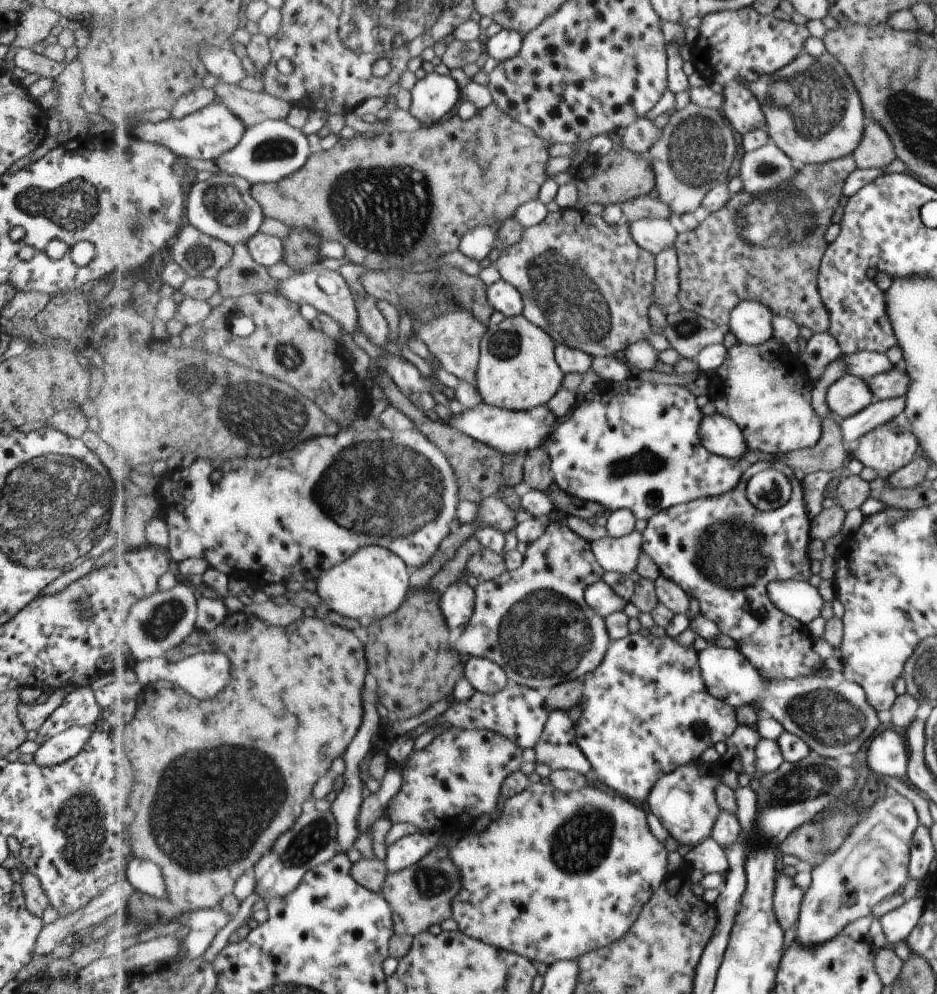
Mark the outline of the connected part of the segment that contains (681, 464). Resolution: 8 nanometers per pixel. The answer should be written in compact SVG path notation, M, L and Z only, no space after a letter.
M631 377L621 383L612 383L610 389L603 390L599 395L599 390L594 388L589 391L582 399L578 406L574 409L570 418L565 420L552 433L552 436L546 441L545 448L552 461L552 473L557 486L565 493L580 499L581 501L599 502L603 507L615 512L621 509L629 509L639 520L643 519L647 522L662 512L663 510L672 508L681 503L687 503L699 498L710 498L711 496L721 496L725 492L731 492L737 488L737 484L741 482L741 476L744 472L739 466L739 460L726 458L708 452L702 444L702 437L699 430L702 427L703 412L699 408L697 396L694 396L684 386L675 384L653 384L647 381L641 381L637 377Z

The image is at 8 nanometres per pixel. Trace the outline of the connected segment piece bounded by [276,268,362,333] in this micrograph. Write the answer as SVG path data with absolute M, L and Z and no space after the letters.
M312 268L307 272L298 273L291 278L279 281L276 294L285 296L287 300L295 302L299 306L312 305L318 313L325 313L332 317L346 333L362 331L351 288L338 271L328 270L323 272L318 268Z

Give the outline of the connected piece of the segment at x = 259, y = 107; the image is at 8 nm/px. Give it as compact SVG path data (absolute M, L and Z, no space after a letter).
M218 81L212 88L215 96L224 103L247 128L269 120L285 120L294 106L271 94L251 92L241 86Z

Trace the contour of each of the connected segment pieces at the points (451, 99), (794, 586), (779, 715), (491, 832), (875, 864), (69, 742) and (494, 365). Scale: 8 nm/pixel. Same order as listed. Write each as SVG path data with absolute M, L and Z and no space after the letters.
M431 73L418 80L410 91L409 113L424 126L433 126L453 112L463 89L451 76Z
M775 581L770 583L769 592L773 604L777 604L781 612L802 624L808 624L818 614L817 592L806 583Z
M708 645L699 653L699 668L710 693L718 699L726 701L736 710L743 706L755 706L761 714L775 718L784 731L801 737L819 757L835 759L841 754L855 754L859 746L873 734L877 728L875 708L867 701L865 690L859 684L846 681L840 675L831 676L799 676L796 678L773 678L769 680L763 672L755 668L755 664L743 655L738 648L722 648L719 645Z
M551 781L547 784L545 782L531 783L527 790L523 790L520 794L506 801L502 814L485 830L480 833L467 830L461 840L457 840L450 850L450 856L453 858L453 864L457 866L462 879L461 892L453 900L453 919L457 922L459 931L466 933L471 938L494 945L496 948L509 950L511 953L515 952L534 962L541 962L548 967L561 960L577 961L585 954L610 946L617 940L622 940L627 932L630 932L634 927L643 908L651 900L651 896L659 891L662 883L666 882L670 876L669 850L651 832L649 822L647 822L646 806L637 805L597 783L589 783L582 790L575 792L561 792L555 788Z
M899 794L881 796L866 808L846 832L843 844L810 871L811 884L802 894L795 944L811 948L833 940L845 924L865 917L879 900L897 892L909 877L910 848L917 824L913 804Z
M73 726L39 745L33 754L37 766L54 766L73 758L91 738L93 728Z
M524 314L515 317L505 317L497 324L491 325L482 340L482 355L478 367L477 389L482 401L486 404L513 411L527 411L546 404L562 390L565 373L555 356L556 342L543 328L532 324Z

